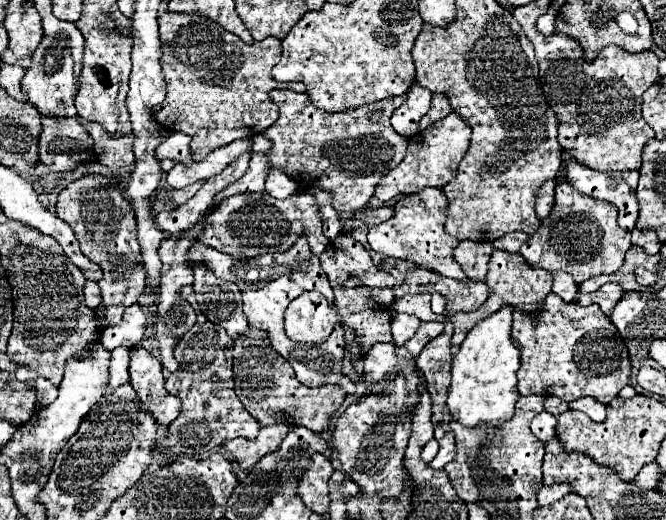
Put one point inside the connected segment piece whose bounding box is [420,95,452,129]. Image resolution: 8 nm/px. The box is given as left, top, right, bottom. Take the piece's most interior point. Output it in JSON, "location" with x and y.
{"location":[440,108]}

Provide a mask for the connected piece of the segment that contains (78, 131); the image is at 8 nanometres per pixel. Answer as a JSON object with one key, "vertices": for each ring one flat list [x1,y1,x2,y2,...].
{"vertices":[[42,117,38,155,40,163,52,171,74,171,78,163,96,161,94,139,74,119]]}

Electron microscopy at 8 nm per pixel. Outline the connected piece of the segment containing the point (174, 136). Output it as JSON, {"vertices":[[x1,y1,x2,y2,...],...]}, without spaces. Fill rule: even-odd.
{"vertices":[[178,131,170,133,170,137,158,147,158,159,172,159,184,165,192,165,192,155,190,155,190,137,182,135]]}

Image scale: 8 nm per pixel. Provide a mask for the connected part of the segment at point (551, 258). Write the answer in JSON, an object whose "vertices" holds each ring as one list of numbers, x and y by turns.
{"vertices":[[564,173,556,175,556,195,552,211,542,219,538,231,520,247,520,255,534,269,546,271,568,271,574,275,574,281,580,285,586,279,602,273,616,273,624,255,630,249,630,233,624,231,618,223,618,209,612,203,598,201,574,189]]}

